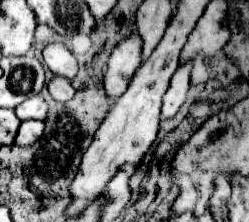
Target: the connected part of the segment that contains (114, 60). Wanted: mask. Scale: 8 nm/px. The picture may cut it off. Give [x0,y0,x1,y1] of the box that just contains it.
[103,32,143,98]

